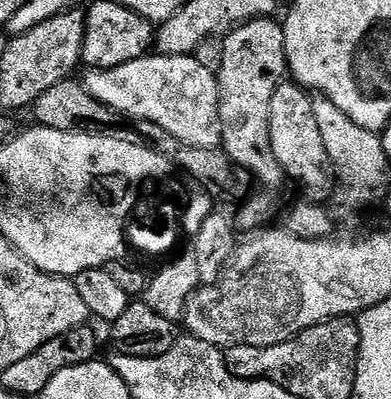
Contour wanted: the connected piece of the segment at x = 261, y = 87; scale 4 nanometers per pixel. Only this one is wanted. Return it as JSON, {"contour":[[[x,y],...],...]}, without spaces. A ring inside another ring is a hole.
{"contour":[[[271,17],[251,19],[236,31],[230,31],[222,40],[222,45],[225,57],[217,73],[223,138],[221,147],[240,172],[248,171],[267,190],[257,192],[240,209],[239,219],[237,215],[238,226],[251,231],[247,233],[255,233],[266,228],[270,224],[267,222],[275,215],[275,195],[271,191],[279,191],[285,184],[283,166],[281,161],[277,161],[277,153],[273,153],[269,133],[269,109],[273,105],[273,93],[277,93],[289,75],[283,24]]]}

